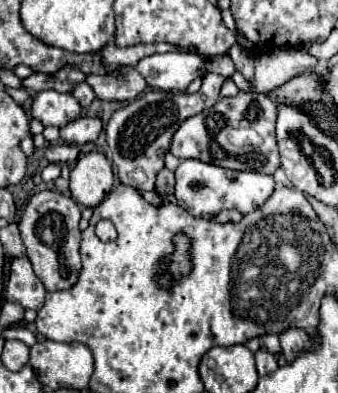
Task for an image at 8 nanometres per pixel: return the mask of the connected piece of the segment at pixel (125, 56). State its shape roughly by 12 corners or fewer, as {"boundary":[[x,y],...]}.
{"boundary":[[109,42],[99,54],[115,70],[135,66],[157,52],[195,52],[167,42],[119,48]]}

